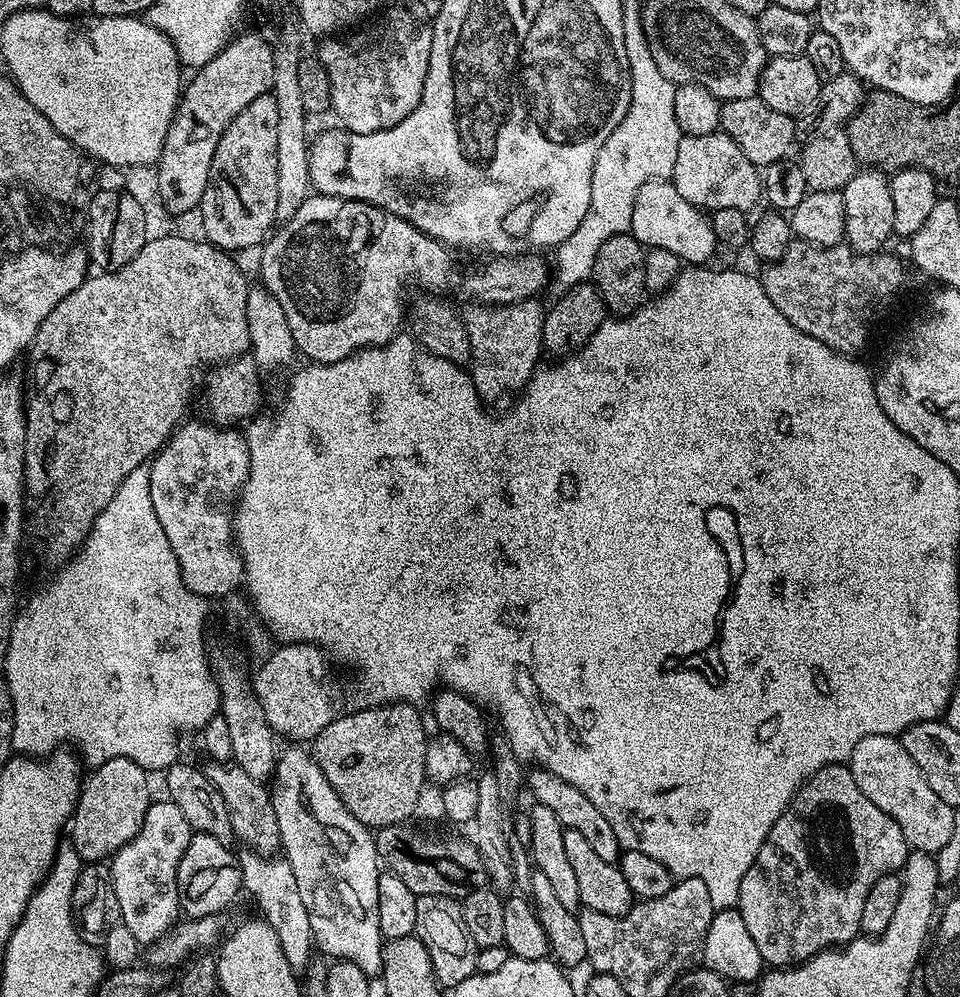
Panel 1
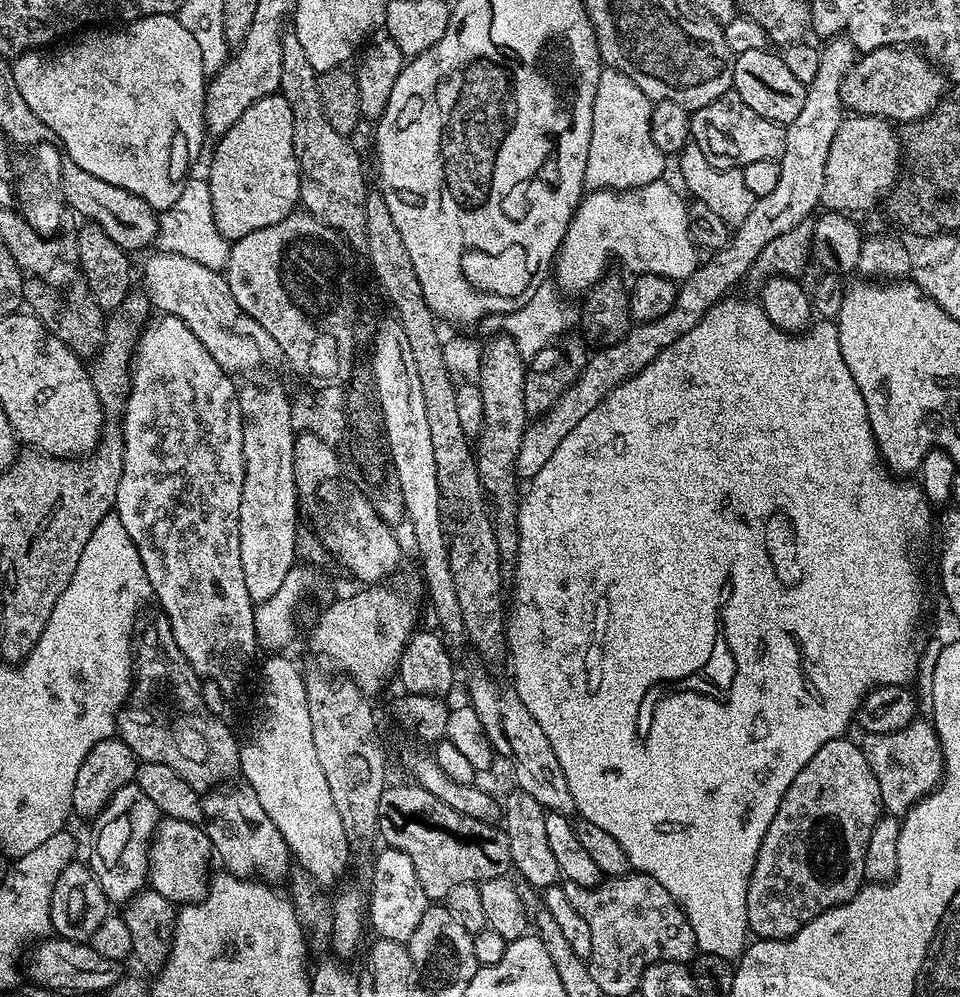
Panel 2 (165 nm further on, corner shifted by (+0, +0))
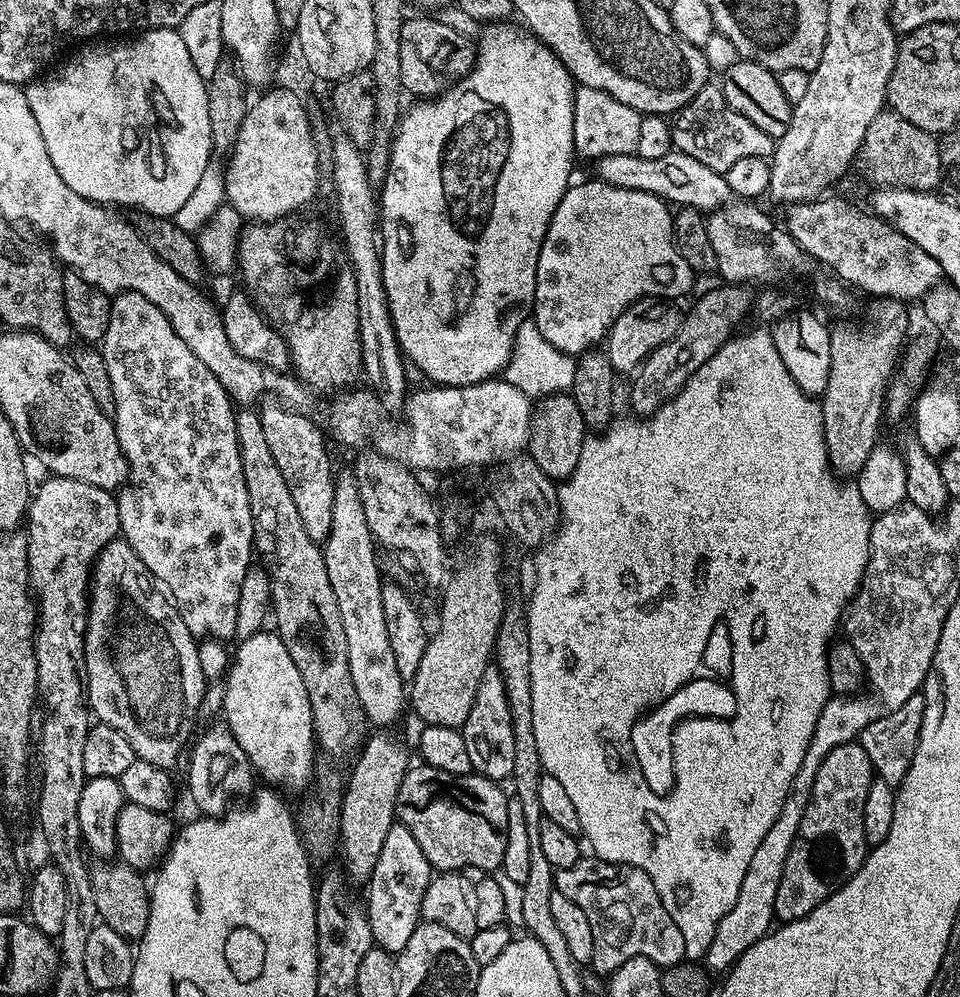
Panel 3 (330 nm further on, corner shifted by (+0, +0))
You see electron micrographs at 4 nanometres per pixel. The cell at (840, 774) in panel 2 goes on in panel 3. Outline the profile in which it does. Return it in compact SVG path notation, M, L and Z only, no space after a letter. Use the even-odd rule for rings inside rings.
M859 742L834 746L834 750L822 758L822 766L818 766L814 786L808 795L808 805L794 838L794 846L790 846L790 855L786 858L786 870L782 870L782 882L778 882L778 898L774 898L777 921L797 920L810 914L810 910L830 898L830 894L838 891L862 866L870 851L862 830L862 810L866 807L866 790L870 790L873 779L870 754L866 754Z

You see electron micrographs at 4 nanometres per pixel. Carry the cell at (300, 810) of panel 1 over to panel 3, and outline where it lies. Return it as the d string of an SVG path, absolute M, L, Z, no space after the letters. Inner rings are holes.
M261 630L236 646L222 681L223 723L228 725L234 738L238 738L238 746L242 746L252 764L253 773L259 779L261 776L265 785L277 790L307 789L318 759L318 745L306 682L302 682L294 658L290 658L282 638L275 631Z

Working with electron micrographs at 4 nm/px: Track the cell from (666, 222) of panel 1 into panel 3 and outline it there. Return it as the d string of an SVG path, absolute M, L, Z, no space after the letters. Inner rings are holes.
M589 178L585 184L573 183L562 198L562 202L558 202L558 206L554 210L554 218L550 218L550 226L546 230L542 250L538 254L536 289L530 305L530 312L535 319L538 330L542 330L542 338L546 338L546 342L550 342L550 346L562 350L566 355L579 357L588 349L595 349L607 337L608 330L618 318L618 314L625 312L636 300L677 298L676 296L686 295L692 288L694 273L692 267L686 262L686 258L682 258L682 254L676 249L676 240L672 237L672 218L673 213L670 211L669 205L654 194L646 194L642 190L626 190L595 178Z

